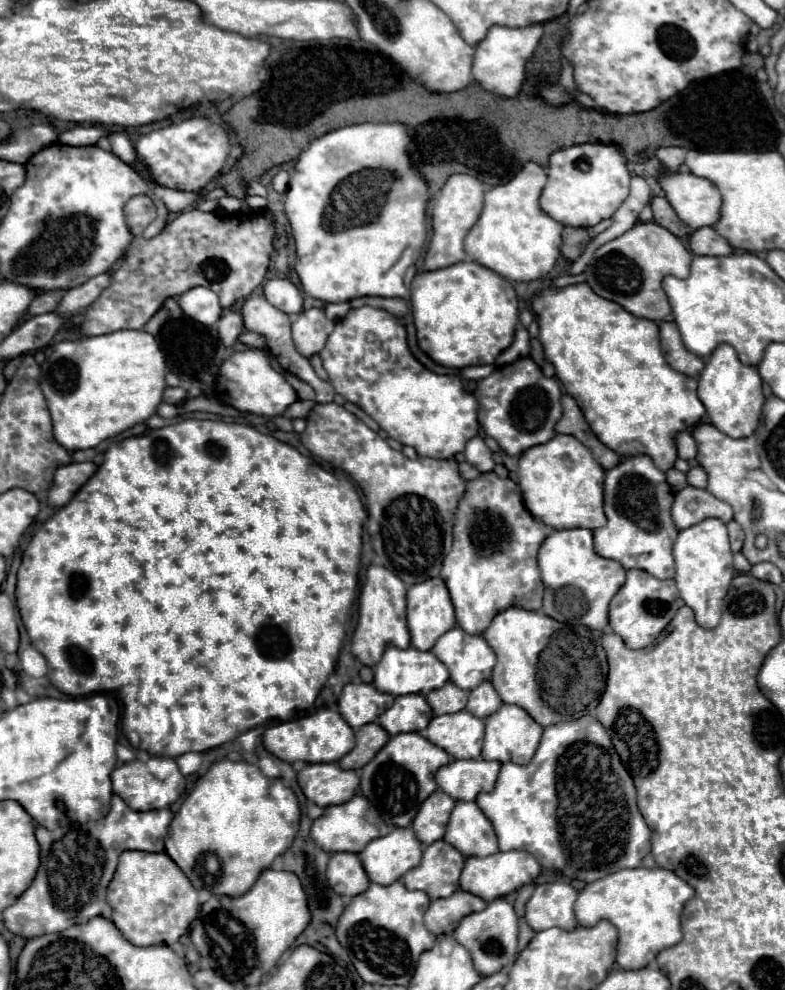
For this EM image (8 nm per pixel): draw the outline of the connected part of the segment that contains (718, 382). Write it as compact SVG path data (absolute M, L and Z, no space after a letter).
M718 345L706 361L706 367L698 379L698 397L706 407L710 423L728 437L748 437L760 423L764 405L762 379L754 367L740 363L736 351L730 345Z

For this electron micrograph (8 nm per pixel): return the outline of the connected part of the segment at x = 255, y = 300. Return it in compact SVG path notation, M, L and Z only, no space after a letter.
M262 295L248 299L248 301L244 303L244 307L240 309L240 313L242 313L242 319L244 319L246 331L262 333L262 335L268 337L268 349L270 349L270 353L274 355L274 359L280 363L280 367L282 367L284 371L288 371L288 373L300 377L300 379L306 381L308 385L312 385L312 389L316 391L316 403L330 403L330 401L334 399L334 389L332 389L332 385L330 385L328 381L322 381L322 379L314 373L310 361L308 361L306 357L302 357L302 355L294 349L294 343L292 343L292 337L290 337L290 325L292 325L292 323L290 323L290 317L288 317L286 313L282 313L280 309L274 309L274 305L270 305Z

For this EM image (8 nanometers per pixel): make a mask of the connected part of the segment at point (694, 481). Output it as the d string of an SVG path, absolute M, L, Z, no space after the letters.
M692 467L688 473L686 473L686 479L688 479L688 485L692 485L692 487L700 487L700 489L704 489L706 487L706 483L708 483L708 475L706 475L706 471L702 469L702 467Z

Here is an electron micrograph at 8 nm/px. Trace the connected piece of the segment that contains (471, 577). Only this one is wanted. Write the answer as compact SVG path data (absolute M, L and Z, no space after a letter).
M490 471L466 483L466 493L458 501L458 509L454 513L454 531L452 531L454 543L450 553L442 561L442 573L440 573L440 577L444 579L450 591L454 611L456 611L456 621L466 633L472 633L472 635L484 633L490 621L494 619L494 615L512 605L534 609L534 611L542 607L544 585L540 581L536 555L542 541L552 531L554 531L552 527L532 517L532 513L524 507L522 491L518 483L514 483L510 477L502 479L494 471Z

